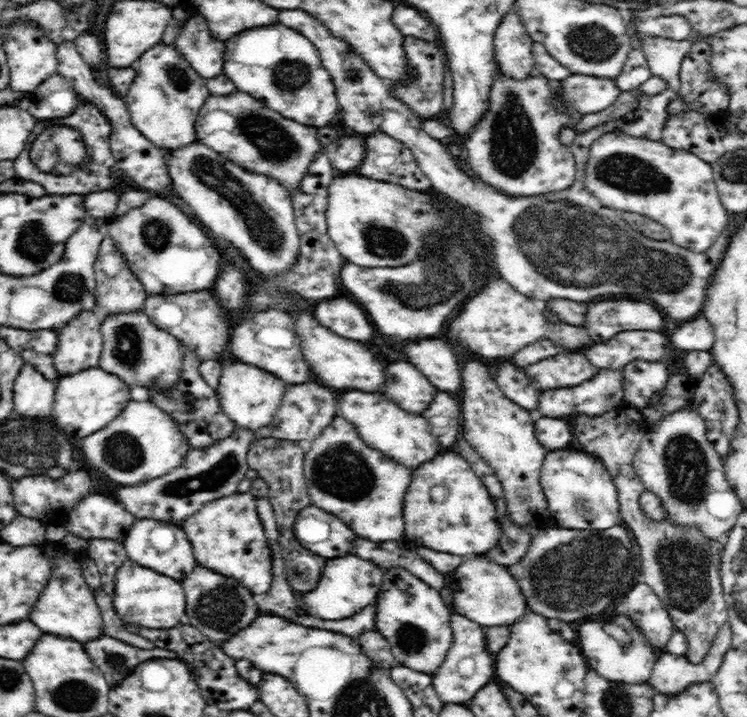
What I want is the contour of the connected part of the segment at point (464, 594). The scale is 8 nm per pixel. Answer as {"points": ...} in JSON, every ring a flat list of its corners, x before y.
{"points":[[472,556,472,560,462,562,454,572,456,594,453,606,460,614,466,615,469,620,481,626,510,626,522,618,522,612,526,610,522,592,514,576,508,571,508,567,491,562,482,556]]}

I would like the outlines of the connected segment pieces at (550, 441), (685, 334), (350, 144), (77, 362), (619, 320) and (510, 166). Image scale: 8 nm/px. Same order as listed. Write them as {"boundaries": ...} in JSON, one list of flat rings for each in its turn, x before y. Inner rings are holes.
{"boundaries":[[[539,416,535,421,536,438,549,451,574,447,570,420]],[[701,313,692,322,684,322,670,334,670,340,680,350,708,350,715,341,715,333,708,319]],[[340,136,327,146,327,156,336,174,355,174,364,161,366,143,358,136]],[[84,310,72,320,78,318,80,322,72,322,68,330,56,330,58,346,53,357,58,378,99,367,103,349,103,336,100,332,102,321,90,310]],[[596,302,589,303,582,327,594,343,608,342,624,331,664,331,664,314,652,302]],[[497,68,494,75,494,82,492,82,492,88,489,90,489,102,486,106,488,106,488,110,485,111,484,116,480,119,480,122,476,123,476,126,471,128,470,134,468,134,468,138,464,140,464,146,466,146,466,152,468,152,468,164,470,164,470,170,476,170,476,176,480,177,482,181,486,181,494,187,496,190,502,191,502,193,506,193,510,195,539,195,544,193,550,193,554,191,561,191,567,189,569,186,572,186,573,180,576,176,576,162,574,156,569,148,569,146,565,146,560,139,560,130,563,129,573,129,573,127,577,126,578,120,574,120,574,118,570,118,570,114,566,114,566,112,560,112,560,110,556,110,558,106,561,106,562,102,552,94,552,90,550,90,550,82,548,82,548,78,545,77,534,77,528,75,528,78,525,79,515,79,509,78,508,74,506,76,502,76,500,74,500,69]]]}

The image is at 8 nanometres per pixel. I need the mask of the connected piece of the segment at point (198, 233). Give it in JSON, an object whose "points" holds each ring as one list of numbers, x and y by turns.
{"points":[[154,195,142,206,130,209,124,215,112,216,109,221,110,224,107,224,108,236,114,239,116,247,124,255,128,267,144,285,146,294,180,294,186,291,207,290,214,286,217,274,220,272,220,266,224,264,226,259,223,251,209,240,201,226,188,219,184,212,181,212,177,206,165,198]]}

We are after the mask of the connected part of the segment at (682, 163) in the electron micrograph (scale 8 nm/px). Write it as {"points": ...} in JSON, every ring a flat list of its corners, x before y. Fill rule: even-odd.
{"points":[[609,132,590,146,590,159,585,169,587,189,604,205,624,213,635,213,664,226,671,234,671,241,691,251,708,250,726,230,730,214,721,203,712,165,688,150,676,150,661,141,634,137,622,132]]}

